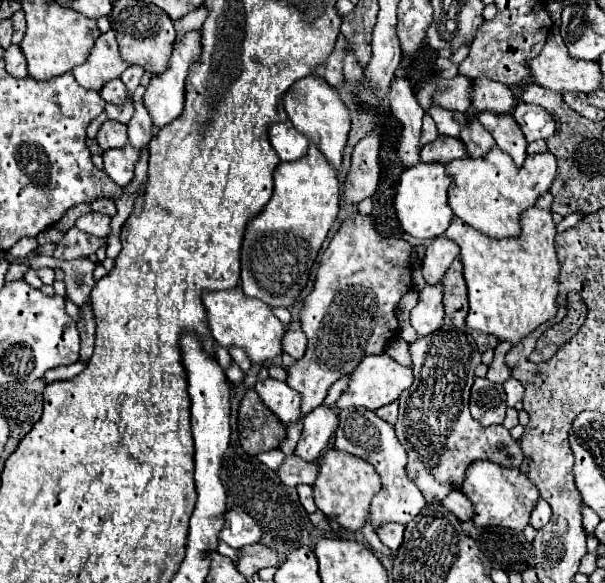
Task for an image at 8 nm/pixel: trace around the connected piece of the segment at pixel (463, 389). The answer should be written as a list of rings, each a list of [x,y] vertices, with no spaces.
[[[442,326],[410,344],[410,356],[414,382],[398,398],[400,414],[394,428],[408,452],[408,476],[422,490],[426,502],[438,504],[450,490],[460,490],[464,472],[474,460],[492,460],[508,468],[520,468],[522,450],[518,440],[504,426],[484,428],[470,416],[468,398],[474,368],[482,358],[474,338],[454,326]]]

